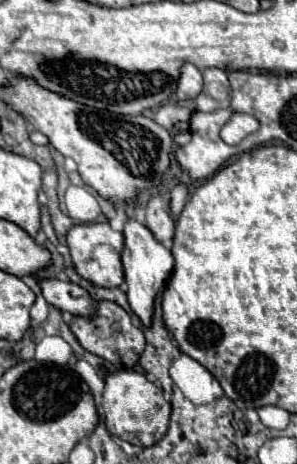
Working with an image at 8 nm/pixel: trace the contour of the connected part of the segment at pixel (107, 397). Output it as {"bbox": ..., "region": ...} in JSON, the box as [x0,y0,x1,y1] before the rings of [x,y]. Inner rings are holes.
{"bbox":[102,369,170,447],"region":[[[122,369],[116,373],[106,375],[104,379],[104,393],[102,393],[102,409],[104,409],[104,423],[110,435],[120,437],[138,447],[150,447],[162,439],[168,431],[170,401],[164,399],[162,389],[150,383],[144,373],[134,369]]]}

